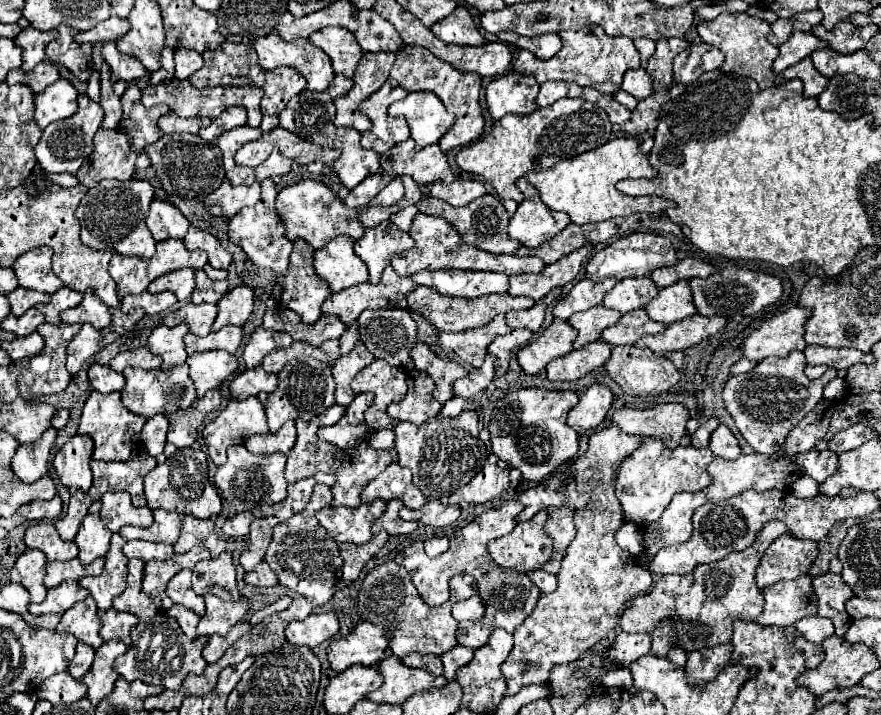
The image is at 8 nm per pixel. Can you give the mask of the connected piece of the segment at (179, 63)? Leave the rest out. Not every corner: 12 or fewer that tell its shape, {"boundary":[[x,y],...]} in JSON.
{"boundary":[[190,49],[174,51],[174,79],[188,79],[204,59]]}

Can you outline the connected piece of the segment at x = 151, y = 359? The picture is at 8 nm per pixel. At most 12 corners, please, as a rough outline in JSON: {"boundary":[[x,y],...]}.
{"boundary":[[148,347],[118,353],[108,367],[122,373],[126,367],[158,369],[162,359]]}

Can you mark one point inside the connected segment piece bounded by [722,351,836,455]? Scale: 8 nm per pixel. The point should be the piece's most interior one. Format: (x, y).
(766, 403)

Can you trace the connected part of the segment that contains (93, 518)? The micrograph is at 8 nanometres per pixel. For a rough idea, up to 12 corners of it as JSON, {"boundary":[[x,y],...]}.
{"boundary":[[88,513],[74,539],[80,563],[104,557],[112,533]]}

